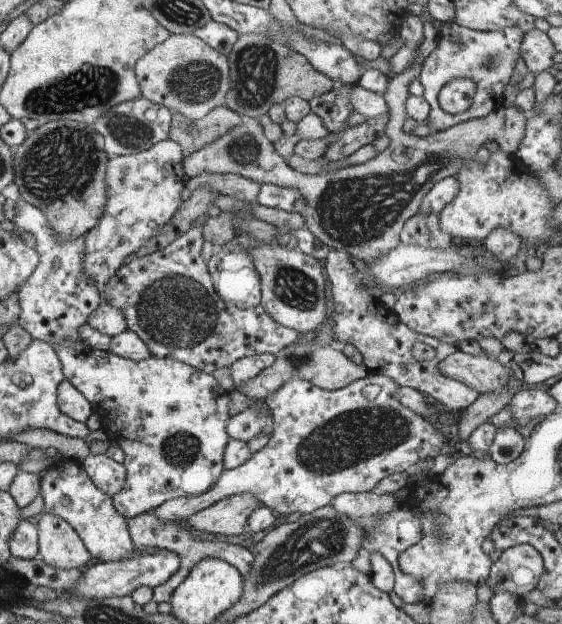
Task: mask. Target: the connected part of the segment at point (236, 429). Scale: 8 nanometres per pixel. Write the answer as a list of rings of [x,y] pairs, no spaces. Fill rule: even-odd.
[[[247,408],[229,418],[226,432],[229,438],[247,443],[259,434],[272,435],[274,420],[271,414],[259,408]]]

